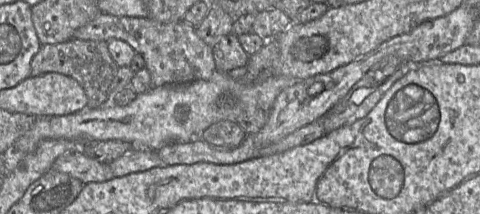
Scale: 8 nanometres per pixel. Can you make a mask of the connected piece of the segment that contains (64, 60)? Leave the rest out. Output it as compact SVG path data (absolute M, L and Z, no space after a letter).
M70 39L66 42L41 45L31 61L31 76L40 76L49 72L61 73L75 79L84 89L88 99L88 108L110 105L111 84L119 66L112 58L108 42Z

